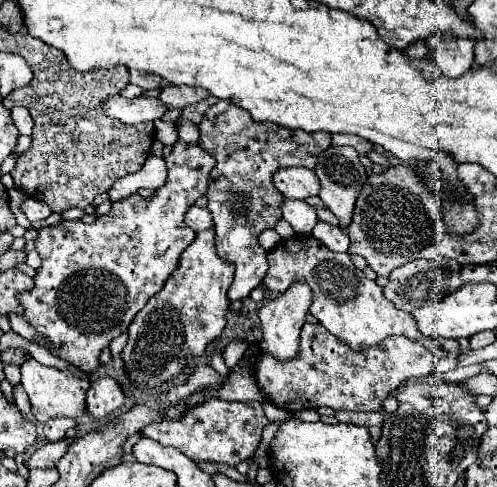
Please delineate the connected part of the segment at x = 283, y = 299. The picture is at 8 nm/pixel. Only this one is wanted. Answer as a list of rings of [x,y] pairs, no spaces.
[[[296,282],[290,290],[286,290],[284,294],[280,294],[278,298],[266,302],[260,308],[260,324],[262,324],[262,332],[264,338],[260,342],[260,350],[264,354],[270,354],[278,360],[294,360],[300,352],[300,330],[306,322],[306,314],[310,308],[310,288],[304,282]]]

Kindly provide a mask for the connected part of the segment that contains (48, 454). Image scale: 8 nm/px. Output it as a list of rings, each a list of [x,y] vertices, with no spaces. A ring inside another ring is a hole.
[[[60,440],[60,442],[50,442],[50,444],[44,444],[42,448],[38,448],[26,462],[24,466],[28,470],[32,468],[54,468],[54,464],[58,462],[58,458],[62,458],[68,450],[68,442],[66,440]]]

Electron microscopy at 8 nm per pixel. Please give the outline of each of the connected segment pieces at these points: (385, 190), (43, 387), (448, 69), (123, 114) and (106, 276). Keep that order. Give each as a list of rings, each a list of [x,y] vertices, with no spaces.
[[[394,166],[382,174],[368,176],[356,200],[352,224],[348,226],[348,252],[364,256],[378,276],[390,276],[394,268],[406,262],[420,258],[436,260],[436,256],[442,256],[446,234],[440,202],[420,184],[408,166]]]
[[[26,352],[26,360],[20,364],[22,372],[22,386],[30,398],[32,404],[32,414],[36,416],[38,422],[48,422],[50,418],[56,416],[66,416],[66,418],[78,418],[86,412],[86,388],[90,388],[88,380],[76,378],[72,372],[64,372],[58,368],[50,368],[34,360],[30,352]]]
[[[450,34],[442,36],[432,54],[432,62],[449,78],[458,78],[470,70],[472,60],[474,60],[474,42],[466,38],[452,38]]]
[[[110,96],[102,102],[102,110],[106,110],[110,118],[116,118],[120,122],[138,124],[158,120],[166,112],[166,106],[162,106],[156,98]]]
[[[178,140],[178,142],[174,144],[170,156],[166,156],[166,166],[168,166],[168,180],[166,180],[166,184],[164,184],[162,188],[158,188],[158,190],[154,192],[152,198],[142,198],[140,194],[130,194],[130,196],[126,196],[126,200],[120,200],[118,204],[112,204],[110,212],[104,214],[104,216],[100,216],[100,218],[96,218],[94,224],[84,224],[82,220],[60,220],[60,222],[54,224],[54,226],[38,228],[38,236],[36,236],[36,240],[34,240],[34,246],[36,246],[36,252],[40,254],[40,258],[42,258],[42,266],[38,268],[38,272],[36,272],[36,276],[34,276],[34,288],[30,288],[30,290],[26,290],[26,292],[20,292],[20,294],[18,294],[18,302],[20,302],[22,308],[24,308],[24,318],[26,318],[26,320],[36,328],[36,332],[50,344],[50,346],[44,344],[44,348],[48,348],[50,354],[54,354],[54,356],[70,362],[72,366],[76,366],[76,368],[80,368],[80,370],[94,372],[94,370],[100,366],[100,354],[102,354],[102,350],[104,350],[116,336],[120,336],[122,332],[128,330],[130,322],[132,322],[134,316],[142,310],[142,306],[148,302],[148,298],[154,296],[158,290],[162,290],[162,286],[166,284],[166,280],[174,274],[174,270],[178,268],[180,254],[186,250],[186,246],[190,246],[190,244],[194,242],[194,236],[196,236],[196,234],[182,222],[182,218],[184,218],[186,210],[188,210],[200,196],[204,196],[204,192],[206,192],[206,188],[208,188],[208,174],[210,174],[212,166],[214,166],[214,158],[212,158],[208,152],[204,152],[198,144],[186,144],[186,142]]]

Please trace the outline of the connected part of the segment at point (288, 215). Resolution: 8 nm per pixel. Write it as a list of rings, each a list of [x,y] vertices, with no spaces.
[[[290,198],[282,202],[282,218],[290,222],[296,234],[310,234],[318,222],[314,208],[310,208],[304,200],[290,200]]]

